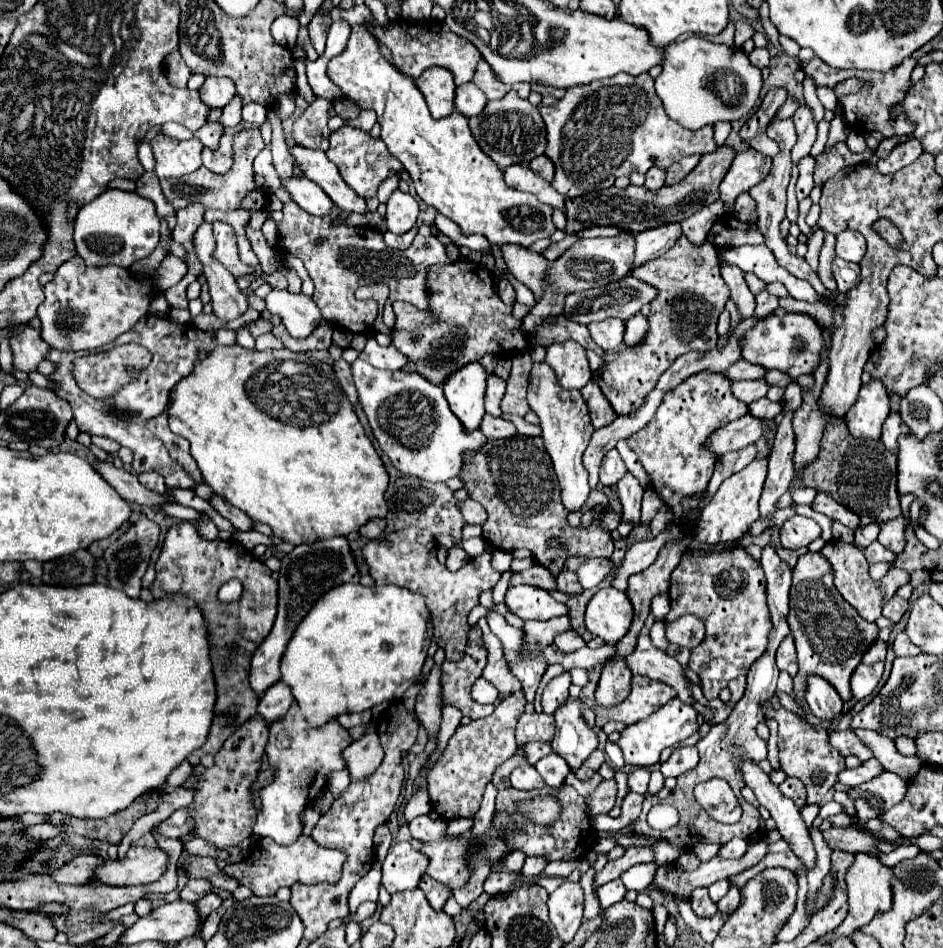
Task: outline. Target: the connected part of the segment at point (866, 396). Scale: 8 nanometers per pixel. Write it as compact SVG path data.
M872 378L870 384L862 386L858 402L846 414L846 424L856 440L880 440L882 424L890 414L890 398L884 384Z

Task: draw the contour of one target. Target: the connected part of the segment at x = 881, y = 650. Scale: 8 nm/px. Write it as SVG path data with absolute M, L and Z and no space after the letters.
M876 640L872 646L870 646L870 650L866 652L866 656L864 656L864 664L876 664L876 662L882 662L882 660L886 660L886 642L884 640Z

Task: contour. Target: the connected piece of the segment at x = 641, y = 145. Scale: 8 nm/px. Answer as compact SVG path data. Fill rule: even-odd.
M618 74L606 80L594 80L586 86L572 86L566 90L564 98L560 98L552 106L540 106L540 114L548 132L546 156L556 166L556 176L552 186L566 198L584 196L594 190L604 190L614 184L620 176L630 176L632 172L646 172L652 166L670 168L674 162L692 156L692 154L708 154L716 150L716 142L712 136L712 126L700 128L696 132L682 128L678 122L666 116L662 108L662 100L654 92L654 80L650 74Z

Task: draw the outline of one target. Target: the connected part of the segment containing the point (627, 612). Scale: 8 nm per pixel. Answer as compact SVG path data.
M612 586L600 588L586 608L586 630L602 640L616 644L622 640L634 618L634 608L626 592L620 592Z

